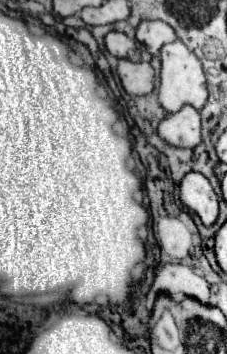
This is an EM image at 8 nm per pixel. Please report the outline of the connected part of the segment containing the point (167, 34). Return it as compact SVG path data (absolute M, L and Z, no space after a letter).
M142 21L136 29L136 39L148 49L150 55L158 55L166 43L176 41L176 31L164 21Z

